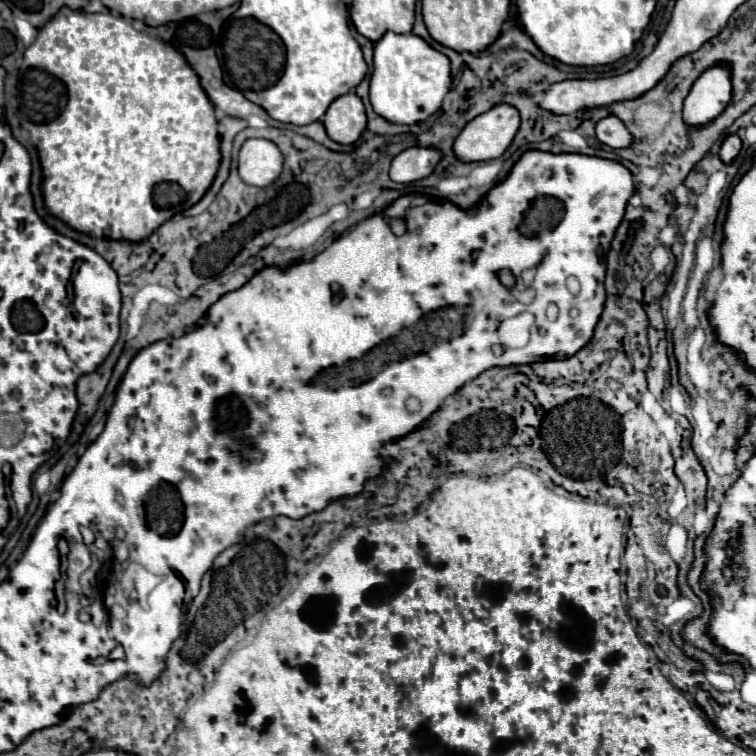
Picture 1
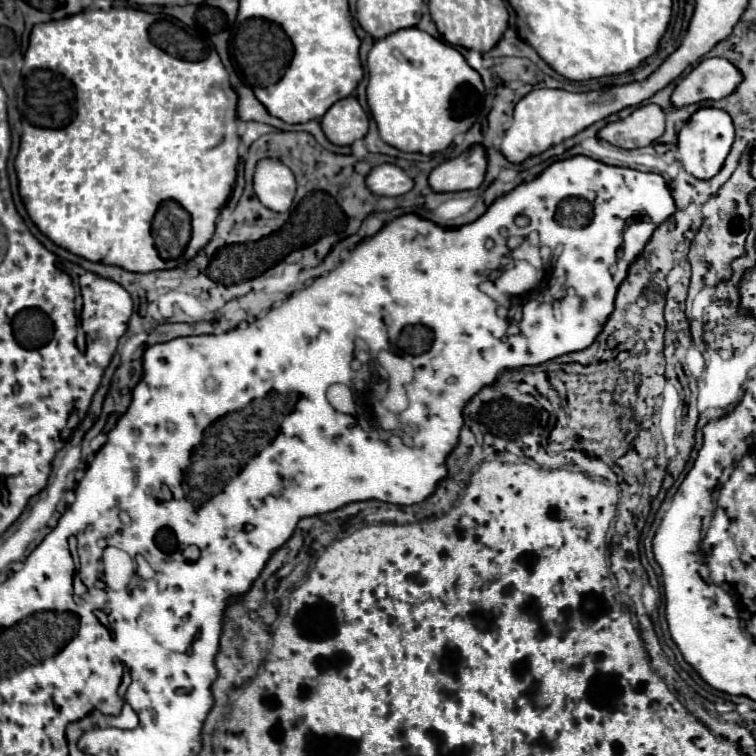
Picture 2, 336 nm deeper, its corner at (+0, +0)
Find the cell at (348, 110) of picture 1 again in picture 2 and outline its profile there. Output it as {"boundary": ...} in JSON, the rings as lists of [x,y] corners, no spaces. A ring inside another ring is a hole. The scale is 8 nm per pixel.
{"boundary":[[[356,97],[334,103],[322,117],[322,131],[334,145],[352,145],[368,133],[368,115]]]}

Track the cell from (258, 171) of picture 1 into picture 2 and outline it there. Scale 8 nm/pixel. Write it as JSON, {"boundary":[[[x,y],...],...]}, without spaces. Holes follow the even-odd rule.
{"boundary":[[[260,159],[254,171],[254,193],[262,205],[284,213],[290,209],[296,191],[292,171],[278,159]]]}

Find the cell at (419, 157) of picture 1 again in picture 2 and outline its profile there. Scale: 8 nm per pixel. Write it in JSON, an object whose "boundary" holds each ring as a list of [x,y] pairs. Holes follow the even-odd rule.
{"boundary":[[[392,163],[374,167],[366,177],[366,183],[370,191],[374,191],[376,195],[390,195],[390,197],[404,195],[414,187],[414,179],[404,169]]]}

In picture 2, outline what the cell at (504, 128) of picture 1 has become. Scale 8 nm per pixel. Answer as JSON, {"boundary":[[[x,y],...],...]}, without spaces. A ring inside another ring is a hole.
{"boundary":[[[472,145],[462,155],[440,163],[430,173],[430,187],[434,191],[466,191],[478,189],[484,181],[488,167],[488,155],[484,145]]]}

